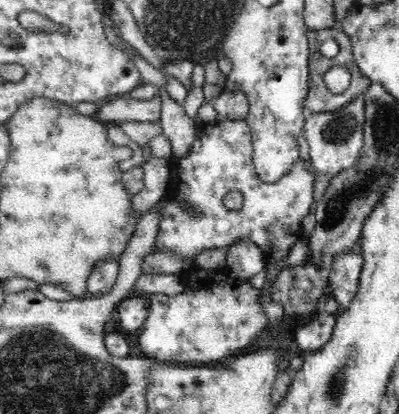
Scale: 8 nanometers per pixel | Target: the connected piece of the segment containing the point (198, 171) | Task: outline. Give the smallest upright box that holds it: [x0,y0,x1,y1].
[155,118,318,300]

